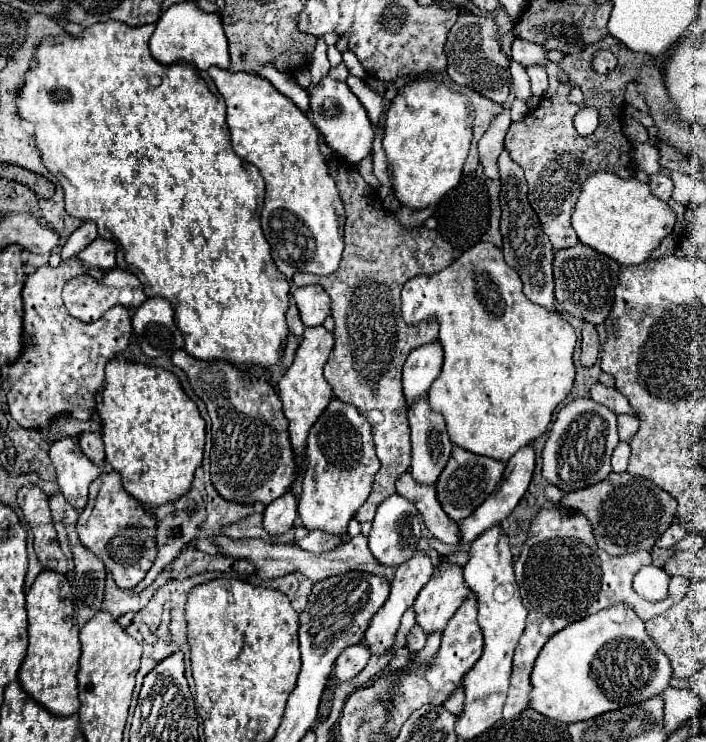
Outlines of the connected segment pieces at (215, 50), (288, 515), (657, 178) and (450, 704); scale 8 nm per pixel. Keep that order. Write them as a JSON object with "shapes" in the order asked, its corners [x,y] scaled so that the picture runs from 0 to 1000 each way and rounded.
{"shapes":[[[[276,1],[248,4],[225,23],[222,36],[211,53],[211,66],[214,74],[231,88],[262,82],[285,96],[293,96],[302,88],[313,93],[324,93],[324,66],[322,66],[313,23],[290,18],[288,12],[279,9]]],[[[409,662],[401,670],[395,670],[390,678],[381,678],[373,694],[373,710],[384,721],[404,718],[415,710],[421,697],[421,673]]],[[[939,233],[922,236],[919,252],[922,252],[922,257],[925,257],[928,265],[933,265],[933,268],[939,268],[939,271],[948,271],[948,268],[950,268],[950,257],[953,257],[953,244],[950,244],[950,239],[945,239],[945,236],[939,236]]],[[[650,926],[642,934],[639,939],[636,939],[635,945],[630,945],[627,951],[640,962],[649,965],[656,958],[657,953],[657,931],[656,927]]]]}

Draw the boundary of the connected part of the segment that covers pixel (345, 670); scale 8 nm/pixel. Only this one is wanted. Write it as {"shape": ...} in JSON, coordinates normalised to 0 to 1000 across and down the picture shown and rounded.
{"shape":[[[508,867],[508,869],[497,869],[492,872],[477,888],[475,888],[475,915],[477,918],[494,918],[503,910],[508,910],[520,891],[523,891],[523,875]]]}

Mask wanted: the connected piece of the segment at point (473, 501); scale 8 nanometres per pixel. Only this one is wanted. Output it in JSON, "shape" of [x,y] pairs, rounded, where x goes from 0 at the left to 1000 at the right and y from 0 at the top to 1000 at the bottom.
{"shape":[[[642,602],[639,616],[630,627],[630,632],[625,635],[616,659],[619,659],[619,673],[627,683],[627,689],[642,699],[642,702],[653,702],[659,697],[664,697],[684,675],[690,667],[698,664],[701,654],[710,648],[715,624],[707,624],[701,619],[690,619],[673,611],[664,611],[653,602]]]}

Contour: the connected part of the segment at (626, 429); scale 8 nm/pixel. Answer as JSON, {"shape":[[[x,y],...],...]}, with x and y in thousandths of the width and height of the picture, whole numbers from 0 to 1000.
{"shape":[[[874,559],[874,584],[877,584],[877,592],[880,594],[891,594],[902,578],[905,578],[905,565],[894,562],[894,559]]]}

